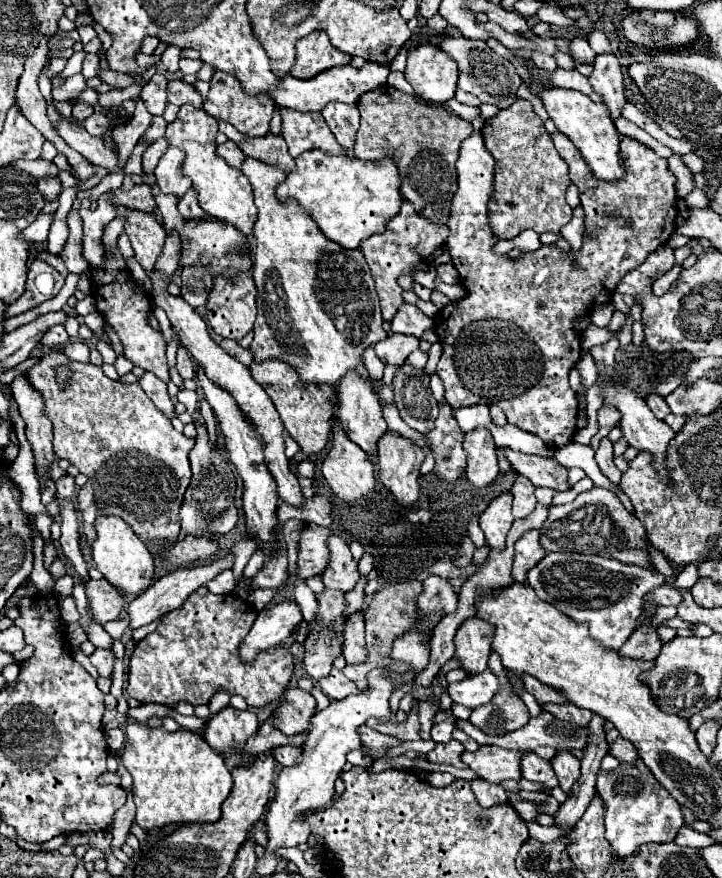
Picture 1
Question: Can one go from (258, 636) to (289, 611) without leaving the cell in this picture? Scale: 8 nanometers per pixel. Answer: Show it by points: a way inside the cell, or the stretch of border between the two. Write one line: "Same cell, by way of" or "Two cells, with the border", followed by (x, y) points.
Same cell, by way of (274, 621)

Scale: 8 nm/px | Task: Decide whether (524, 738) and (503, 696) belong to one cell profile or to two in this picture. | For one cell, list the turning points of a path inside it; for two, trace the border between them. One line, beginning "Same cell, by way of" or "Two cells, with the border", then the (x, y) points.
Two cells, with the border (469, 720), (476, 728), (486, 731), (488, 734), (504, 735), (510, 733), (511, 731), (521, 729), (521, 727), (524, 727), (529, 722), (530, 718)

